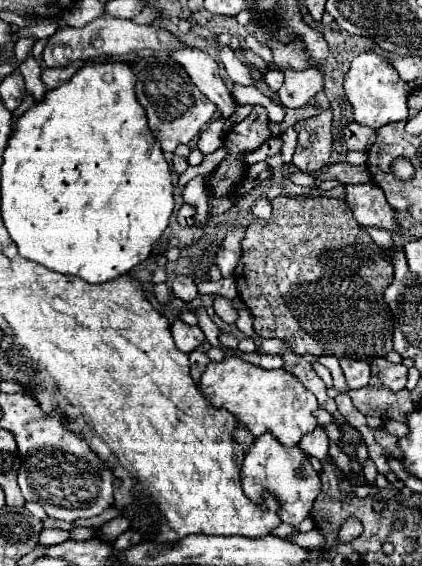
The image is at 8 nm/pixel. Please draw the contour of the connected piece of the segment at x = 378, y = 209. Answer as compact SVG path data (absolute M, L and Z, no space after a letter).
M377 183L345 185L345 201L351 205L351 213L359 225L385 229L391 233L401 231L395 219L395 211L389 207L383 189Z

